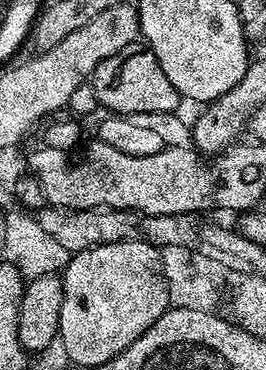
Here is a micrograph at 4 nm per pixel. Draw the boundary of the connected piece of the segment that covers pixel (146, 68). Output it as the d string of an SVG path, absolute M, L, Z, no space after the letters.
M134 45L115 53L115 57L107 57L93 70L91 85L95 89L98 104L109 113L130 115L131 113L167 113L176 112L177 106L183 103L183 96L167 81L167 73L163 73L163 65L150 51L148 46Z

